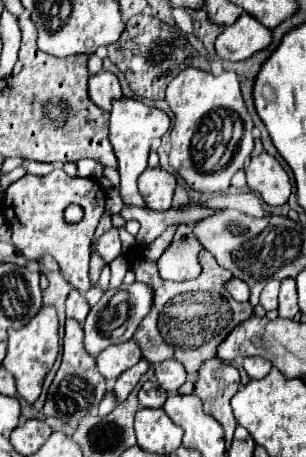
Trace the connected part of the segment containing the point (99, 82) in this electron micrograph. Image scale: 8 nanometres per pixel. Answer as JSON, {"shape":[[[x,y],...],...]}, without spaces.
{"shape":[[[107,71],[89,77],[89,95],[97,107],[101,107],[103,111],[111,111],[113,99],[121,99],[119,79]]]}

